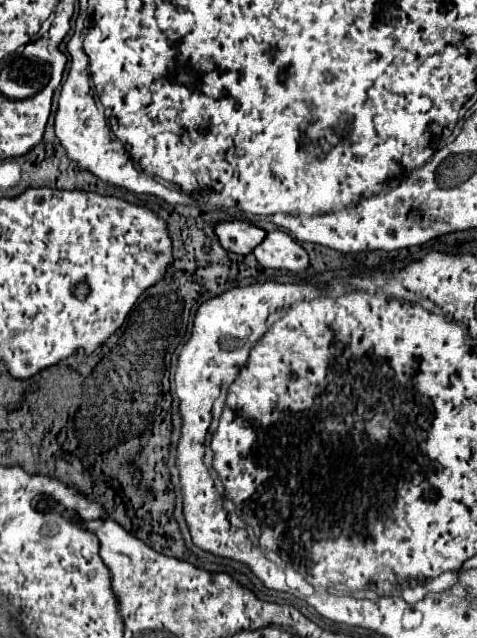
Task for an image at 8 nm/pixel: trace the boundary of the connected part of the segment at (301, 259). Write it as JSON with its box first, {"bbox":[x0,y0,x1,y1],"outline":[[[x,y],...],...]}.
{"bbox":[253,230,309,274],"outline":[[[281,230],[269,232],[265,240],[259,244],[259,248],[253,250],[253,254],[263,268],[289,270],[295,274],[309,268],[309,256],[305,248],[295,238]]]}

